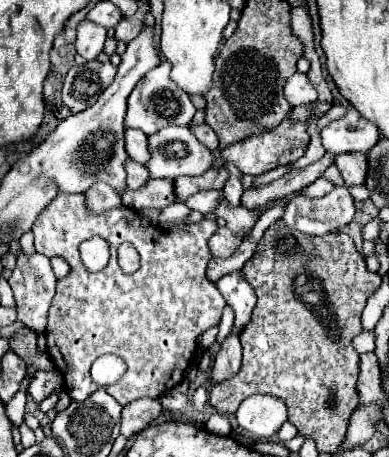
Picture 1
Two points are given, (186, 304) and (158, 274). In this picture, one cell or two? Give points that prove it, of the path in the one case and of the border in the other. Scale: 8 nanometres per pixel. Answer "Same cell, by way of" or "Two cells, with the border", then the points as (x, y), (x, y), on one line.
Same cell, by way of (175, 286)

